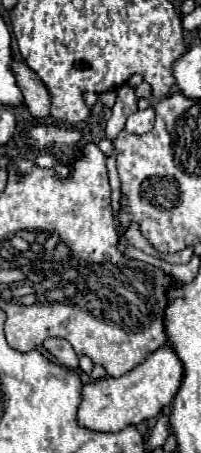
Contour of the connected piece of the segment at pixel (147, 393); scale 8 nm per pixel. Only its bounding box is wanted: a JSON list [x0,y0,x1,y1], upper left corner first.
[78,345,182,433]

